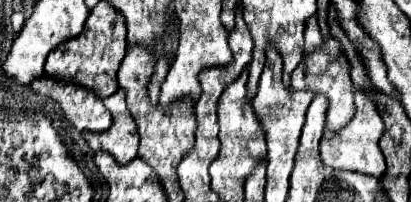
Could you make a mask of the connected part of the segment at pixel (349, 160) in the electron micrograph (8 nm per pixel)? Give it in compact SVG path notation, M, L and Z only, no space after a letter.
M356 93L356 115L352 117L352 121L342 127L340 131L324 131L322 141L320 141L320 155L324 165L334 167L334 169L348 169L348 171L360 171L372 177L382 177L386 171L386 163L384 163L384 155L378 147L380 135L384 133L384 123L382 117L378 113L376 103L372 103L370 97L366 97L364 93Z

